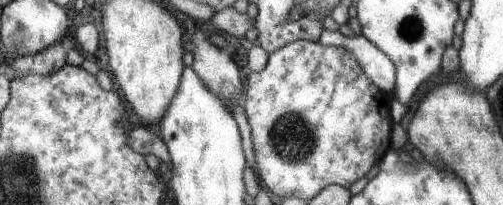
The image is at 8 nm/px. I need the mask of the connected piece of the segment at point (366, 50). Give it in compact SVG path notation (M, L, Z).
M325 30L320 44L346 48L354 55L356 62L363 68L364 75L384 93L392 93L395 90L395 66L378 47L372 45L366 38L359 36L344 36L338 31Z

